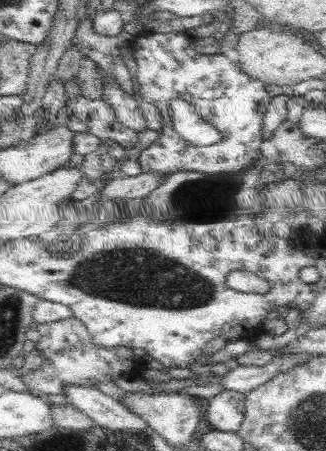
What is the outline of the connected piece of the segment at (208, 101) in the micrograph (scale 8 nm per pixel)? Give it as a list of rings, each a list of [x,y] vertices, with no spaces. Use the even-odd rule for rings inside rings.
[[[146,31],[134,36],[130,42],[137,63],[136,77],[140,88],[138,94],[145,102],[151,102],[159,109],[163,122],[162,130],[159,131],[160,136],[148,148],[141,150],[136,158],[143,173],[163,173],[165,178],[179,171],[205,174],[240,173],[259,158],[259,145],[264,140],[261,134],[262,118],[273,96],[269,95],[261,81],[245,73],[237,61],[231,61],[227,56],[219,53],[214,55],[198,53],[189,40],[189,34],[182,31],[169,33]],[[179,98],[193,104],[201,118],[221,132],[223,140],[211,146],[194,147],[182,139],[173,128],[171,107],[169,107],[171,100]]]

